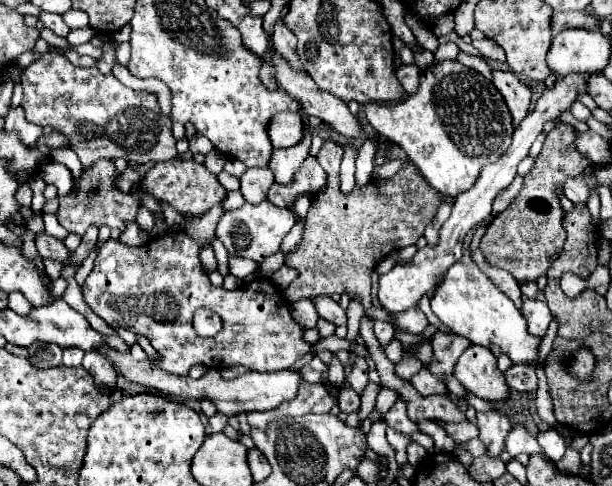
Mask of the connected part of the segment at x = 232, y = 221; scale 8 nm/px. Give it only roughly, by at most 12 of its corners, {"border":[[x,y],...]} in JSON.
{"border":[[269,200],[219,218],[231,256],[263,262],[293,228],[289,208]]}

